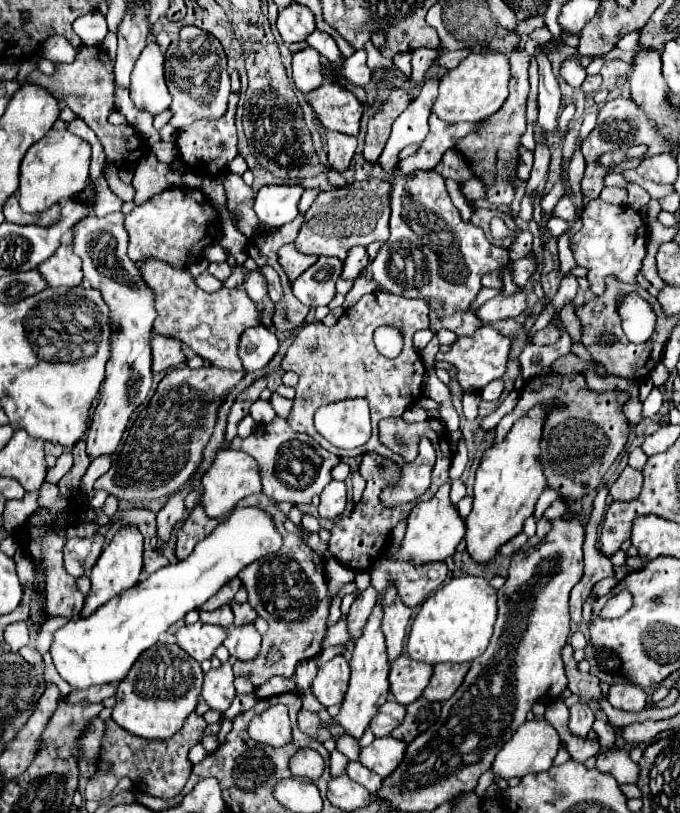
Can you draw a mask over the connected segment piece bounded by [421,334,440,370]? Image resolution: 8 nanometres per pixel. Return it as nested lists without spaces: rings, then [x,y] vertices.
[[[434,334],[434,337],[432,338],[432,340],[421,352],[421,358],[427,370],[435,367],[435,364],[436,364],[435,357],[439,352],[439,347],[440,347],[440,343],[436,337],[436,334]]]

